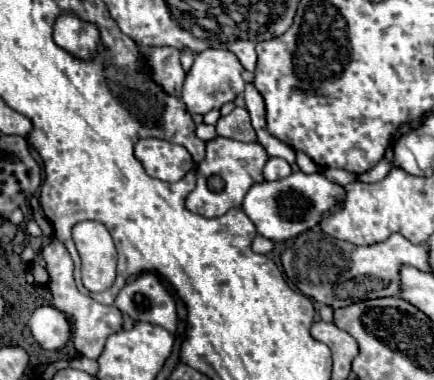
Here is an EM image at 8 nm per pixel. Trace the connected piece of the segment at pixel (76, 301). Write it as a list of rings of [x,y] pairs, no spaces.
[[[52,241],[48,245],[42,247],[42,257],[46,261],[46,271],[50,275],[46,287],[52,293],[52,305],[58,307],[60,311],[64,311],[66,315],[70,315],[72,321],[72,341],[74,347],[80,355],[88,357],[88,359],[96,359],[102,349],[104,349],[104,341],[108,335],[122,331],[122,313],[112,307],[112,305],[102,305],[98,301],[94,301],[90,295],[84,295],[78,291],[76,283],[74,283],[74,267],[72,267],[72,259],[66,251],[66,247],[60,241]]]

